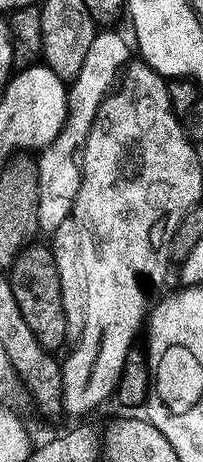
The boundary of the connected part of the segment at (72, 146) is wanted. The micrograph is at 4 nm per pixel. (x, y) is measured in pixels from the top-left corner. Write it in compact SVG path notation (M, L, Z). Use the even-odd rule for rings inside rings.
M102 29L97 32L84 57L84 66L80 73L69 84L67 97L67 115L62 131L48 146L40 151L38 164L38 228L50 235L60 226L62 221L71 216L76 193L82 180L82 164L80 152L86 143L88 133L92 129L92 121L96 121L96 113L100 105L117 84L125 66L131 62L132 47L118 29Z

